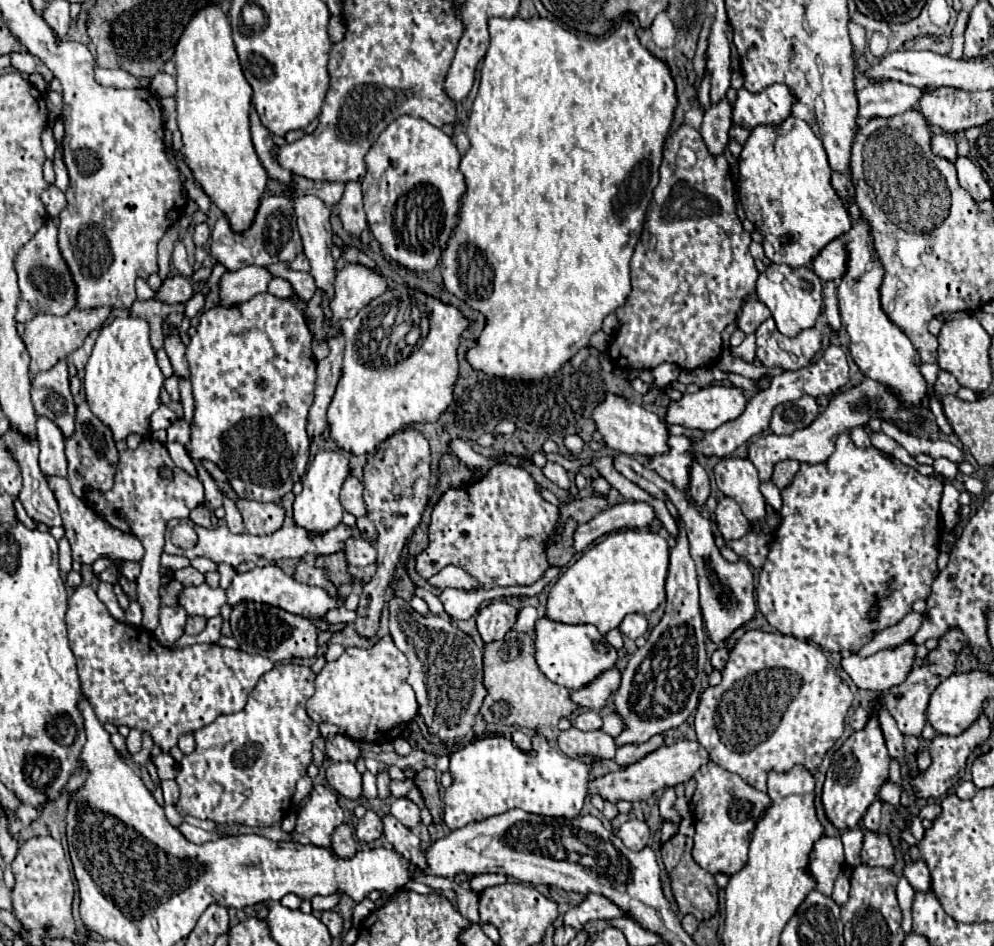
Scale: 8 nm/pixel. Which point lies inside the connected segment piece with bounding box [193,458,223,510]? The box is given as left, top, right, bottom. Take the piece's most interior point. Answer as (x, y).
(213, 496)

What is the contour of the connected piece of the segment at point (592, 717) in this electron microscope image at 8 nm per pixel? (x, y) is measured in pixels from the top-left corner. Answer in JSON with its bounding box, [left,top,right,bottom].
[575,712,601,732]

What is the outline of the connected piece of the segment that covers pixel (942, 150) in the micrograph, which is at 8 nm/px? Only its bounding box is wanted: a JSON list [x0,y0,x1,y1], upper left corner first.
[931,132,957,162]

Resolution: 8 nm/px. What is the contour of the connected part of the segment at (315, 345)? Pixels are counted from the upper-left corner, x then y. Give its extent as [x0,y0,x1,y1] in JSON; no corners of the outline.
[312,336,329,362]

